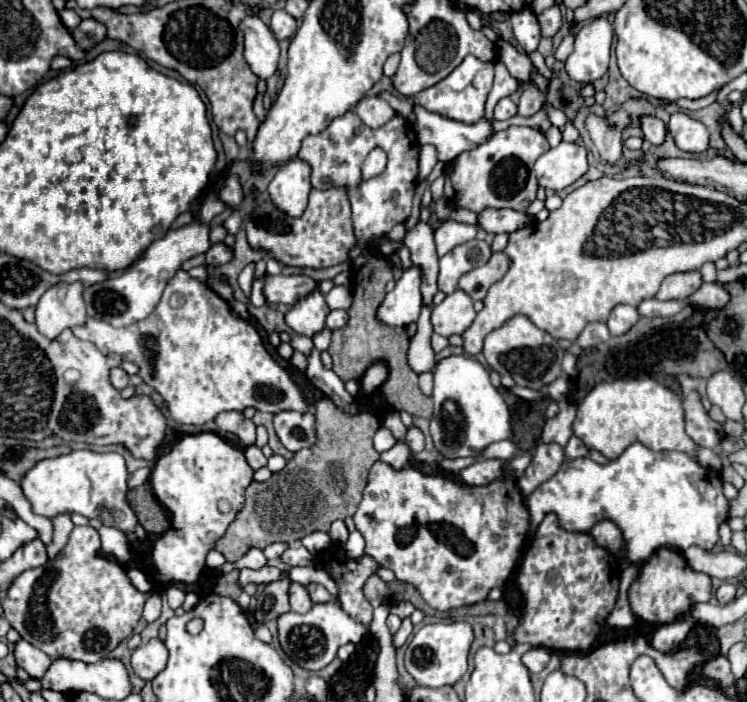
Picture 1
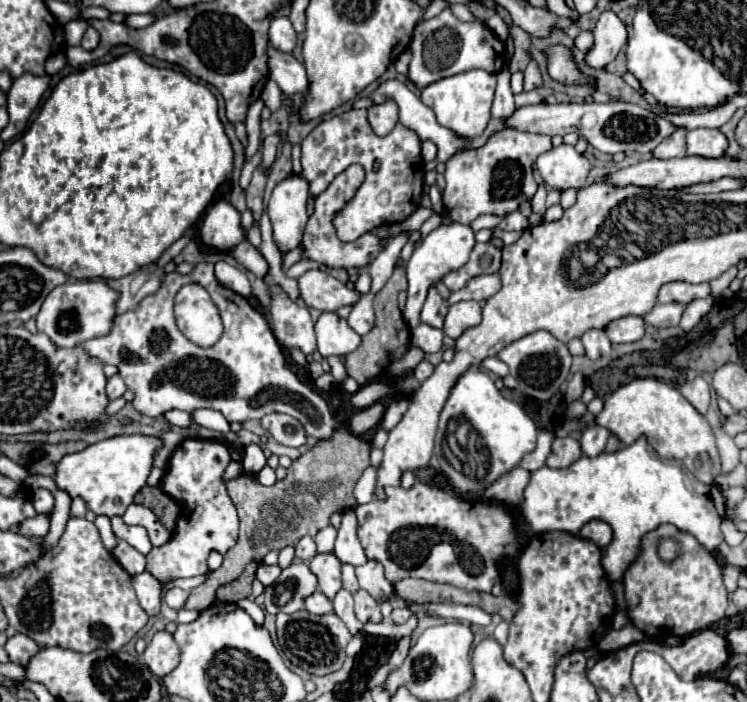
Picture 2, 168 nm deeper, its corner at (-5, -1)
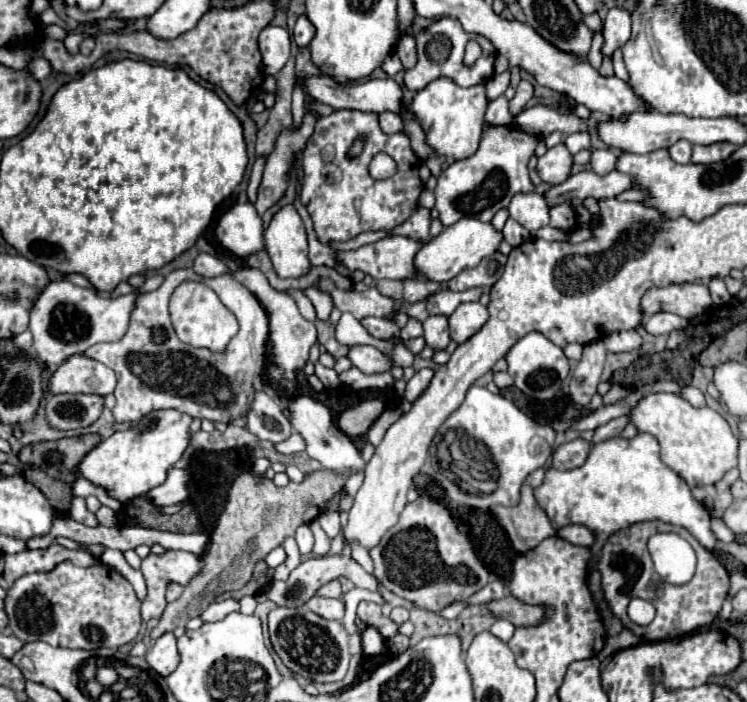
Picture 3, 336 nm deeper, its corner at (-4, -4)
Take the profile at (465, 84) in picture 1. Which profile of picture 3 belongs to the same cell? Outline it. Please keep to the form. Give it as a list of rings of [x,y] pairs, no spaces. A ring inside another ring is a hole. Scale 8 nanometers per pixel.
[[[434,80],[424,90],[420,90],[410,110],[418,118],[422,130],[426,132],[426,144],[438,154],[452,160],[464,160],[476,154],[480,146],[480,134],[484,128],[484,112],[486,112],[486,92],[484,86],[478,84],[474,88],[462,88],[452,80]]]

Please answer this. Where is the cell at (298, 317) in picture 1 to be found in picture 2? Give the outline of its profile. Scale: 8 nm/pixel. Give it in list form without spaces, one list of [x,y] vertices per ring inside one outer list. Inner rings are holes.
[[[325,311],[319,315],[319,319],[315,321],[315,333],[317,333],[317,351],[323,357],[347,355],[361,343],[361,337],[353,329],[349,329],[343,317],[339,317],[333,311]]]

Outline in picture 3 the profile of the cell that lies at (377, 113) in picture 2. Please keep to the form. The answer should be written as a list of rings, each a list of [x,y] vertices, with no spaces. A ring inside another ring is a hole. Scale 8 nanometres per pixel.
[[[382,112],[382,114],[380,114],[380,128],[382,128],[382,132],[386,132],[386,134],[402,132],[402,128],[404,128],[402,116],[396,114],[396,112]]]

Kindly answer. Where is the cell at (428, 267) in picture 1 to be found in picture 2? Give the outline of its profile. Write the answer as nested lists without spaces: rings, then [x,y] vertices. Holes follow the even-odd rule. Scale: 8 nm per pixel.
[[[433,283],[429,287],[429,295],[427,295],[427,301],[425,301],[423,311],[421,311],[421,321],[431,325],[431,327],[441,329],[445,315],[447,315],[447,303],[443,303],[443,299],[441,299],[435,283]]]

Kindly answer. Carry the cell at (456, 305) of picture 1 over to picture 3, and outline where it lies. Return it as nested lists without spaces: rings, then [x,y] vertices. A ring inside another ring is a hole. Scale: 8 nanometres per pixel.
[[[468,302],[460,304],[454,314],[448,318],[450,322],[450,338],[458,344],[466,342],[470,336],[474,336],[488,320],[488,308],[480,302]]]

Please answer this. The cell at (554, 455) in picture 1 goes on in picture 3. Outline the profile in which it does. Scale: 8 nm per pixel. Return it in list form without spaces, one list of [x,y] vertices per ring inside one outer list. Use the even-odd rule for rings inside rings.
[[[576,438],[572,442],[566,442],[566,444],[560,444],[556,450],[554,450],[554,456],[552,456],[552,466],[558,468],[558,470],[574,470],[578,466],[582,466],[588,458],[586,450],[590,448],[590,442],[586,444],[586,440],[582,438]]]

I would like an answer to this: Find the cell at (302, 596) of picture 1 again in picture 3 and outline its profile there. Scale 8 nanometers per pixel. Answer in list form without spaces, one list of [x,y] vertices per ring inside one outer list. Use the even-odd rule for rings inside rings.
[[[314,596],[306,602],[306,606],[316,612],[318,616],[326,618],[326,620],[342,620],[344,618],[344,602],[336,600],[336,598],[320,598]]]

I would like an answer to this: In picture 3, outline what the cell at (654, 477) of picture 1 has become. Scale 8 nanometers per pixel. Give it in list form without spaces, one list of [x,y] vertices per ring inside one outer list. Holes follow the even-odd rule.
[[[640,432],[630,440],[616,436],[616,438],[592,444],[584,466],[580,466],[576,470],[566,470],[566,472],[556,470],[556,468],[546,470],[544,484],[534,490],[534,496],[536,496],[538,504],[544,508],[544,512],[550,516],[550,522],[554,524],[556,530],[560,530],[562,526],[568,526],[568,524],[582,524],[582,526],[590,528],[594,534],[592,552],[598,552],[598,548],[602,548],[602,544],[614,532],[618,532],[618,528],[628,528],[630,524],[636,524],[642,520],[660,520],[666,524],[682,526],[706,550],[714,550],[714,544],[716,544],[716,536],[710,530],[708,510],[700,502],[694,500],[688,484],[660,460],[660,446],[652,434]]]

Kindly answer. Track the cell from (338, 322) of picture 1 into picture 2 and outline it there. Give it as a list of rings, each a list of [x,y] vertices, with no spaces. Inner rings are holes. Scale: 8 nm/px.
[[[363,295],[357,305],[353,305],[353,311],[351,315],[347,317],[347,323],[349,327],[359,333],[359,335],[365,335],[371,327],[373,327],[373,321],[375,321],[375,315],[373,315],[373,307],[371,307],[371,299],[373,295]]]

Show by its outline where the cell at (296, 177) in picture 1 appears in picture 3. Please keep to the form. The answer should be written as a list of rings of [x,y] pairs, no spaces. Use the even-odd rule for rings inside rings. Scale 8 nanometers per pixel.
[[[292,204],[278,210],[266,228],[266,252],[280,278],[300,278],[310,272],[308,234]]]

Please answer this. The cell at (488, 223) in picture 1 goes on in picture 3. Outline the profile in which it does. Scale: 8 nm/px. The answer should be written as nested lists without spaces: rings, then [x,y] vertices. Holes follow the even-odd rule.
[[[508,218],[502,234],[504,234],[504,240],[506,240],[512,248],[518,248],[520,244],[524,244],[524,242],[530,238],[530,232],[528,232],[524,226],[520,226],[516,220],[512,220],[512,218]]]

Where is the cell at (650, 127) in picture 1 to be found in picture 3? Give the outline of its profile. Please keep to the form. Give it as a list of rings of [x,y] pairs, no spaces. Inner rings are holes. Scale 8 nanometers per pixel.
[[[678,140],[678,144],[670,146],[670,156],[674,162],[678,164],[688,164],[690,162],[690,156],[692,156],[692,144],[686,142],[686,140]]]

